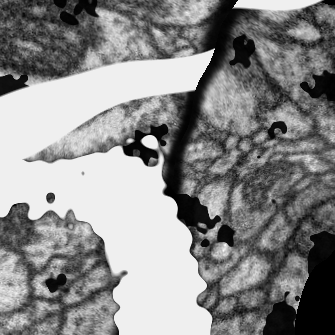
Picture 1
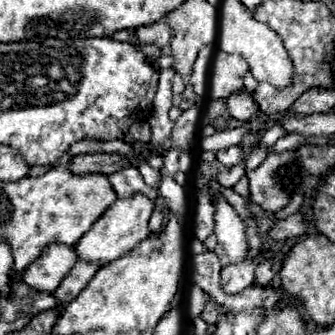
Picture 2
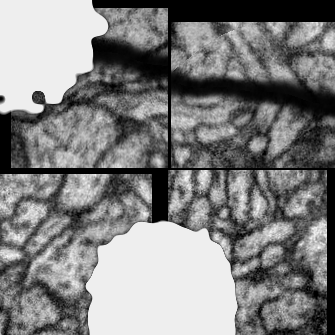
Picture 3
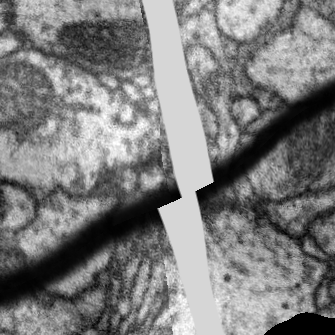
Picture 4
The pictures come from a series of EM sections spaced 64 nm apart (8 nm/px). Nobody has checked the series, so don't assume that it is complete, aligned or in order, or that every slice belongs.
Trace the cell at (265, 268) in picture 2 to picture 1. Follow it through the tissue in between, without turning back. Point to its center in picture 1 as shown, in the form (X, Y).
(253, 299)

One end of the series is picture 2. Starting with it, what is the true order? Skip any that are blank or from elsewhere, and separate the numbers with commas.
2, 3, 1, 4

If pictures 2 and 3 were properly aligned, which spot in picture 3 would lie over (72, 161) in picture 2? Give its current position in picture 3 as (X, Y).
(79, 102)

